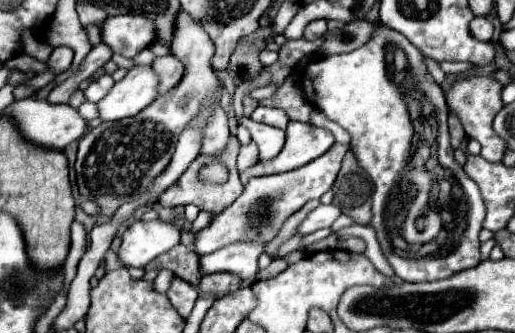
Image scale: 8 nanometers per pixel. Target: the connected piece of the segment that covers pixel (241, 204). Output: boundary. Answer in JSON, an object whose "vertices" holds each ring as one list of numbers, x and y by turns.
{"vertices":[[334,144,326,154,302,168,274,176,250,178,244,186,244,192,226,210,222,210,206,228,194,234,194,252,198,256,204,256,234,242,268,244,294,212,298,212,308,200,316,200,332,188,344,154,346,148,342,144]]}

